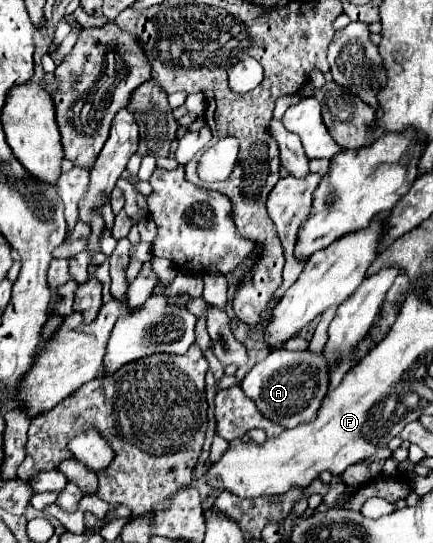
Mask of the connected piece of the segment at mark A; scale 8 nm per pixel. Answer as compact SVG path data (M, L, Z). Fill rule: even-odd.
M309 349L307 351L273 351L265 361L257 363L247 373L247 377L241 383L241 389L249 399L253 399L257 403L259 411L267 419L271 419L273 423L279 423L283 427L297 427L301 423L307 423L307 421L315 419L317 409L321 407L321 401L325 399L327 389L329 389L329 367L325 367L325 357L323 355L311 353Z

